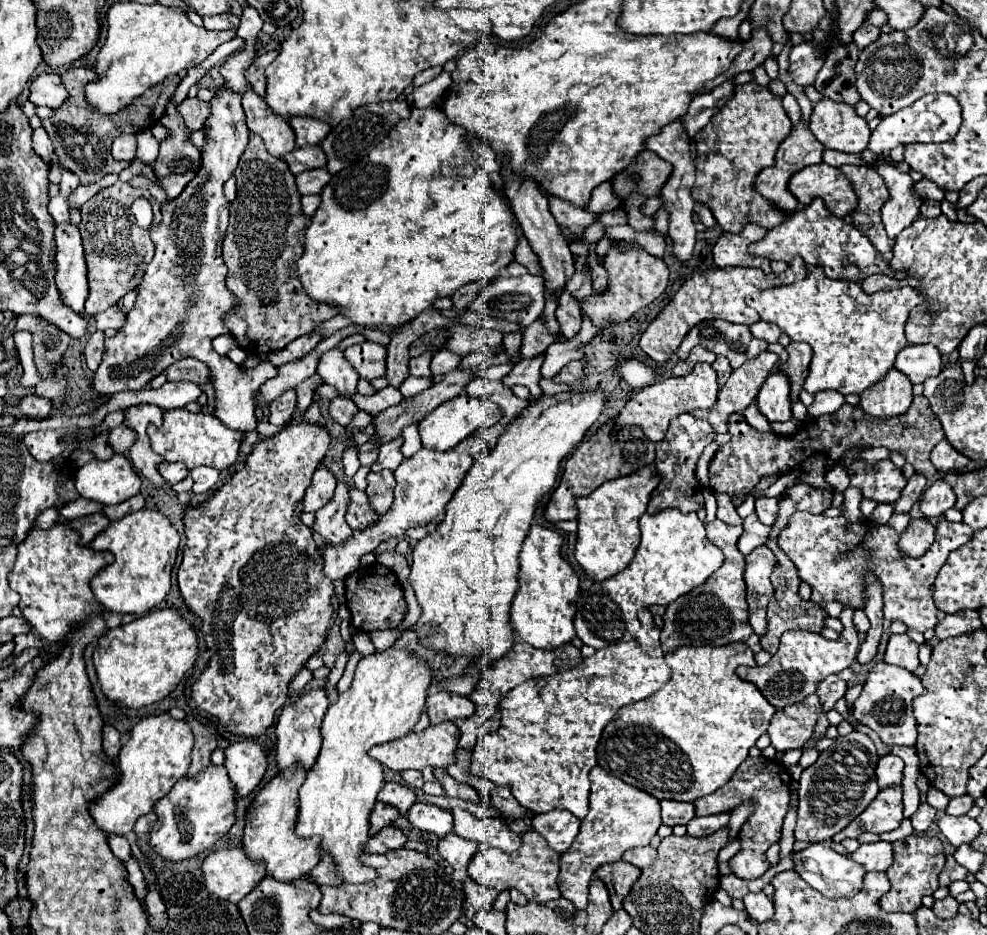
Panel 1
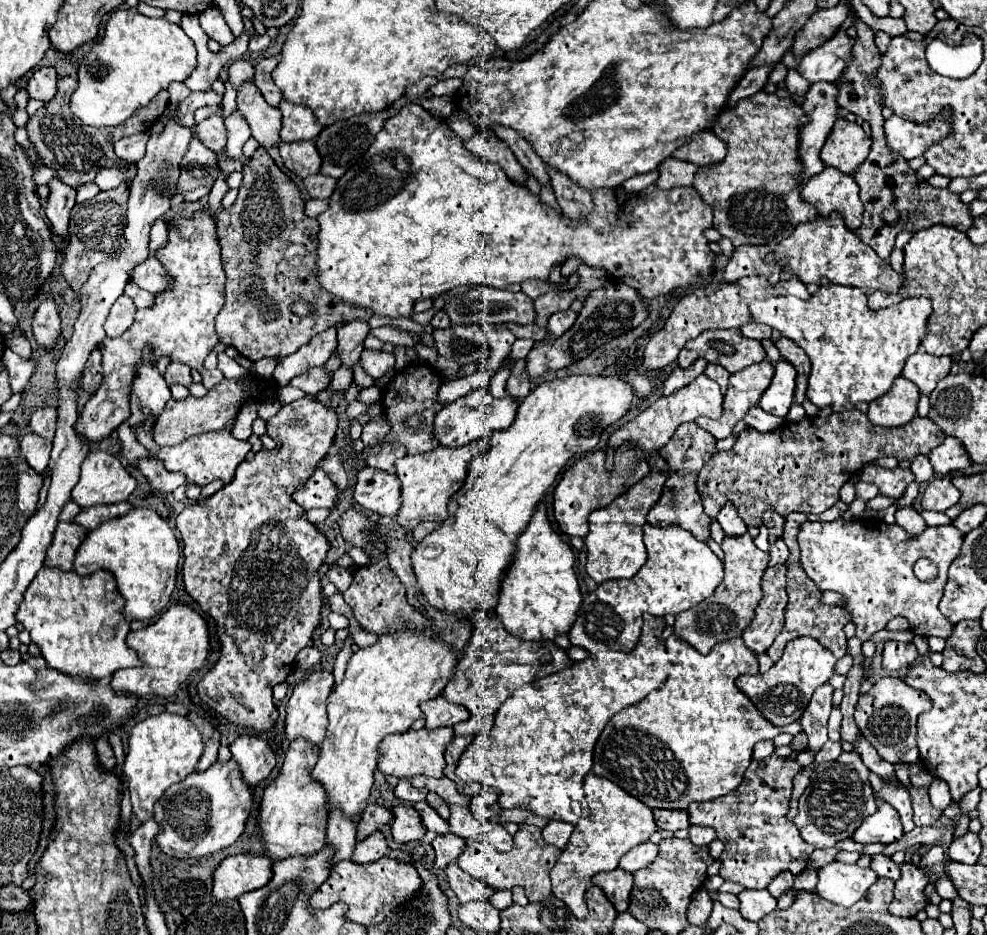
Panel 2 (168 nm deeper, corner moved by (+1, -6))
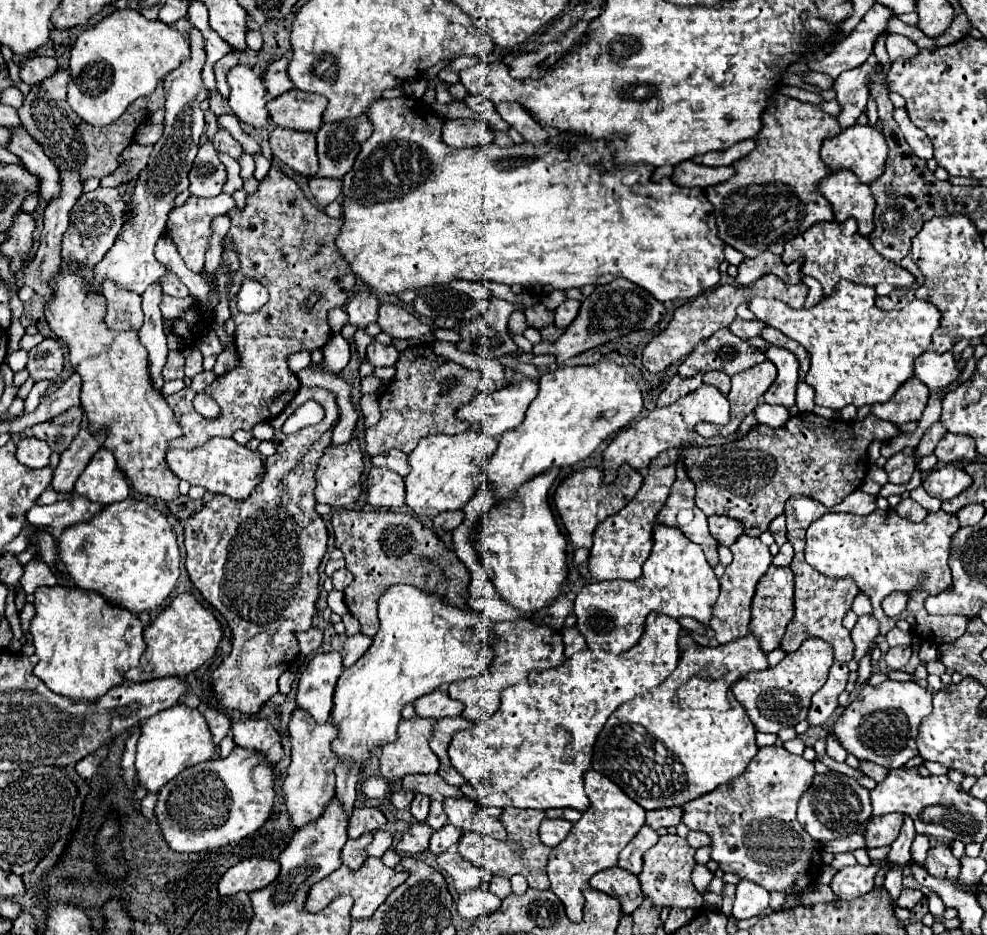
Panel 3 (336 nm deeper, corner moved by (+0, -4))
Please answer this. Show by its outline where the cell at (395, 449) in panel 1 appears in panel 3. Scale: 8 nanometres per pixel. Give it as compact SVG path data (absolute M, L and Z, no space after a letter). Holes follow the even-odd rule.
M387 450L383 454L371 456L371 464L373 466L385 466L401 476L407 476L409 472L409 464L407 464L407 454L403 454L401 450Z

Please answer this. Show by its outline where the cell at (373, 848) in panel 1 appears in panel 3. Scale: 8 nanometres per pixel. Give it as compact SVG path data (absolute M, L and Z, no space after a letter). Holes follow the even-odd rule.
M367 832L363 836L359 836L357 840L347 840L347 844L343 846L343 852L341 852L341 858L343 858L343 864L349 866L351 870L357 870L365 864L367 860L367 846L373 842L373 832Z

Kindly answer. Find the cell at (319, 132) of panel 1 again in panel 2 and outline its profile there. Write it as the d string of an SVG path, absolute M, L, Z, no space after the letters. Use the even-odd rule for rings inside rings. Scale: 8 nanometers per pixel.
M282 100L278 108L282 112L282 128L280 128L282 142L314 140L322 132L322 126L318 124L316 116L312 116L310 108L292 104L288 100Z

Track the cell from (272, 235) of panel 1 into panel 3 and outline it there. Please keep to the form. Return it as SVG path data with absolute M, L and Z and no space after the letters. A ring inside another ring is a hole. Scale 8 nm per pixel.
M271 166L267 178L263 178L259 188L247 196L245 208L233 208L227 216L231 218L227 240L235 244L235 252L241 260L241 268L237 272L227 272L227 298L231 318L237 324L235 346L241 362L237 368L217 377L205 390L221 408L219 416L213 420L195 412L191 404L195 392L191 388L165 396L177 424L183 430L181 438L171 440L171 448L191 450L213 436L233 436L239 428L251 430L259 422L273 420L299 388L297 376L287 368L287 356L297 350L323 348L329 340L327 310L343 306L355 288L355 278L349 274L349 266L341 262L337 246L333 244L333 238L341 228L341 220L333 220L313 206L305 198L303 190L279 168ZM245 276L259 280L269 290L269 300L261 312L243 314L235 308L235 296ZM311 294L319 300L313 312L307 314L301 310L301 302Z

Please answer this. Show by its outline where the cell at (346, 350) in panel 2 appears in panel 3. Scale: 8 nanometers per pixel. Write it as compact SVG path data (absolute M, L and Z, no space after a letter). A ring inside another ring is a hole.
M367 290L359 292L359 294L353 294L353 298L347 304L349 324L363 330L369 324L377 322L377 310L379 310L379 302L377 302L375 294L371 294Z

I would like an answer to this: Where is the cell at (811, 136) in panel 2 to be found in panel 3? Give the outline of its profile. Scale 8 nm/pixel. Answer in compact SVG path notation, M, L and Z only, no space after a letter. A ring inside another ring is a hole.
M871 56L859 68L853 68L833 82L833 90L837 94L837 102L841 104L841 112L837 114L837 122L841 128L849 128L863 114L865 104L869 100L867 94L867 76L873 72L877 58Z

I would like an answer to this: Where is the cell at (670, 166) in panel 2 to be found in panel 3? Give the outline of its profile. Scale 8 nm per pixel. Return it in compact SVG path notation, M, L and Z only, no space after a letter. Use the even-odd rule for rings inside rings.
M685 160L685 162L675 166L675 170L671 174L671 180L677 186L707 188L707 186L713 186L717 182L725 182L731 176L733 176L733 166L709 168L709 166L701 166L701 164L695 164L691 160Z

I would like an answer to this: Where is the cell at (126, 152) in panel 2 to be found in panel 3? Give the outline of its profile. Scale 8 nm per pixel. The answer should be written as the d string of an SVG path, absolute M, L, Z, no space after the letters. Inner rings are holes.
M149 124L137 134L137 144L155 144L163 134L163 124Z

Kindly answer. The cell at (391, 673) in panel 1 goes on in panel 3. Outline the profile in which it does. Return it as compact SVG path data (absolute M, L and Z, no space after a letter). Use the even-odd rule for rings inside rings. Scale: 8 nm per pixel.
M391 586L381 596L379 620L381 626L373 638L373 644L353 666L343 670L333 696L331 722L339 730L337 738L333 740L333 754L339 762L347 762L351 768L361 768L377 748L397 738L397 724L403 720L401 710L405 704L411 704L419 696L425 696L441 686L449 686L451 682L477 676L493 658L493 650L489 648L489 630L485 628L481 614L473 610L451 608L441 598L429 596L415 586Z

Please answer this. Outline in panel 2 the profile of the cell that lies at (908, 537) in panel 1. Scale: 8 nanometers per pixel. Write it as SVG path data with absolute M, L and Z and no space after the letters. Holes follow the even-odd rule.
M906 506L906 508L900 508L898 512L896 512L896 524L898 526L902 526L906 532L910 532L910 534L920 534L924 528L926 528L926 522L924 522L924 518L916 512L916 508L914 506Z

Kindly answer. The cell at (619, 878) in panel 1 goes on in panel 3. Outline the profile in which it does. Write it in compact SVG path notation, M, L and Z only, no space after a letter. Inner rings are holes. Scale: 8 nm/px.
M619 866L607 868L603 872L597 872L589 884L621 902L623 914L631 914L643 900L645 896L641 894L641 886L635 874L625 872Z

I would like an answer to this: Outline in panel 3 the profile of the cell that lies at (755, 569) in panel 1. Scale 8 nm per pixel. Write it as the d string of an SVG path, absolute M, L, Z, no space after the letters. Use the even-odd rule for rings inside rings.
M771 566L765 572L765 576L761 578L761 582L757 584L749 632L759 640L763 652L779 648L785 628L787 628L789 620L793 618L793 586L795 586L795 576L793 576L791 568L779 568L779 566Z

